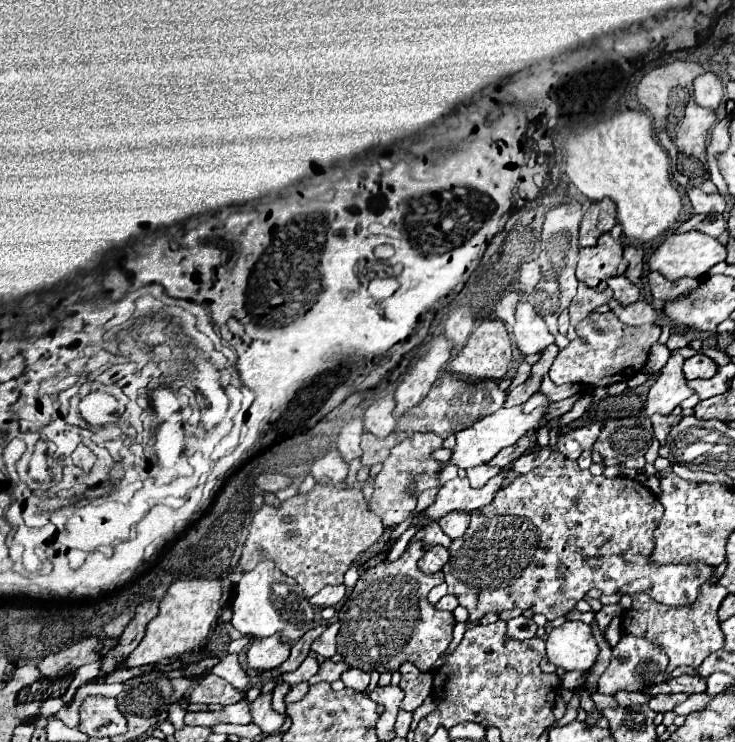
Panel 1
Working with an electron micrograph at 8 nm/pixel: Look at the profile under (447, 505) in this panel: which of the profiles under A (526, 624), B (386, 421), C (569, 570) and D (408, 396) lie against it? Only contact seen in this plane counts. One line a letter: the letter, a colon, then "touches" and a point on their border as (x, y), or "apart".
A: apart
B: apart
C: touches (487, 503)
D: apart

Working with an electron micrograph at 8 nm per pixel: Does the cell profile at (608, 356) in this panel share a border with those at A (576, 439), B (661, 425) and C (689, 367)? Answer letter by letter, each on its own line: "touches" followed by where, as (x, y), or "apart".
A: apart
B: apart
C: apart

